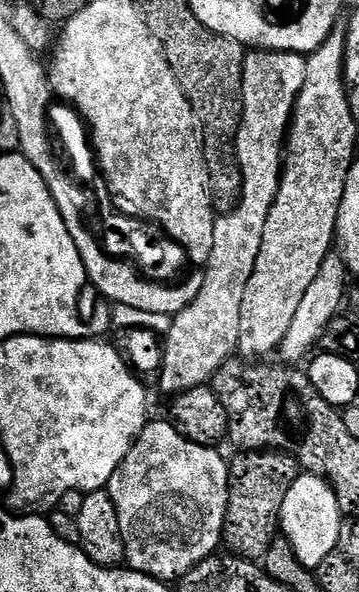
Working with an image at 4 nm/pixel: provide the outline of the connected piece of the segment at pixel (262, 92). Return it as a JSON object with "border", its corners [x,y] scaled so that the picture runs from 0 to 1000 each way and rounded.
{"border":[[[688,84],[674,139],[674,203],[657,231],[663,277],[674,294],[674,329],[646,355],[610,361],[596,373],[591,427],[568,448],[568,488],[557,502],[474,542],[451,590],[451,660],[465,671],[504,660],[577,652],[596,633],[663,591],[669,515],[724,414],[735,407],[735,373],[780,319],[791,264],[802,253],[808,199],[819,194],[825,164],[847,150],[852,95],[822,86]]]}

